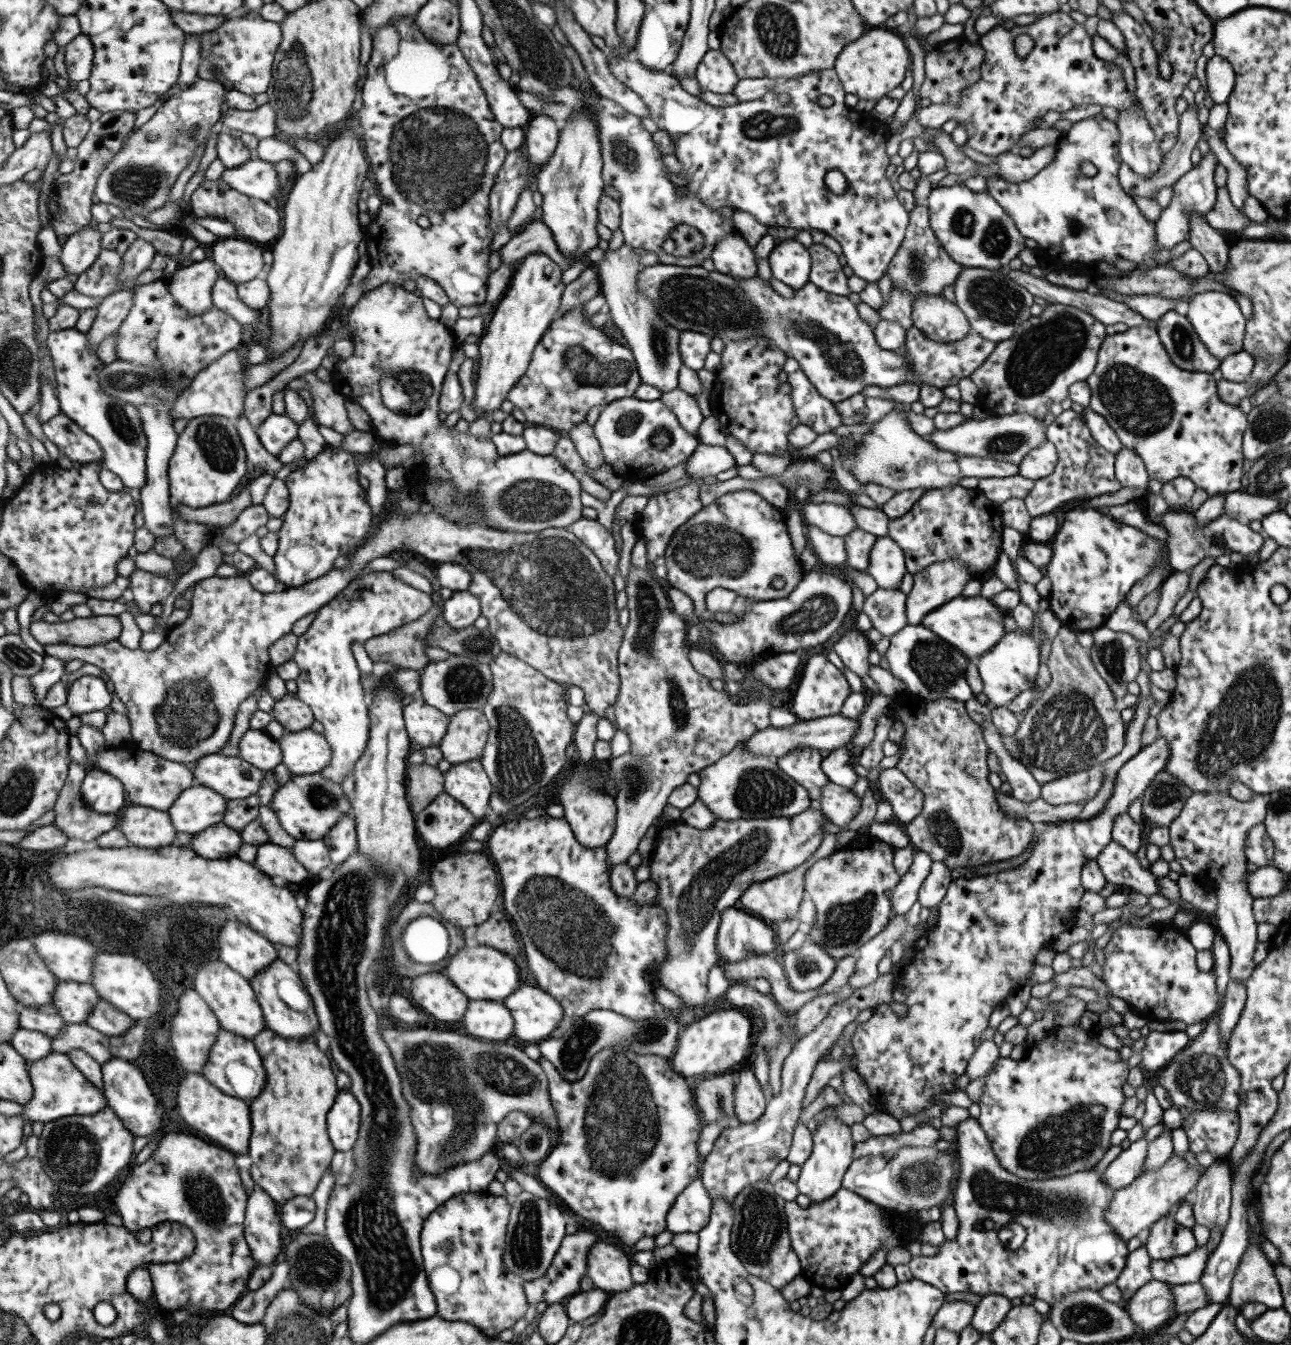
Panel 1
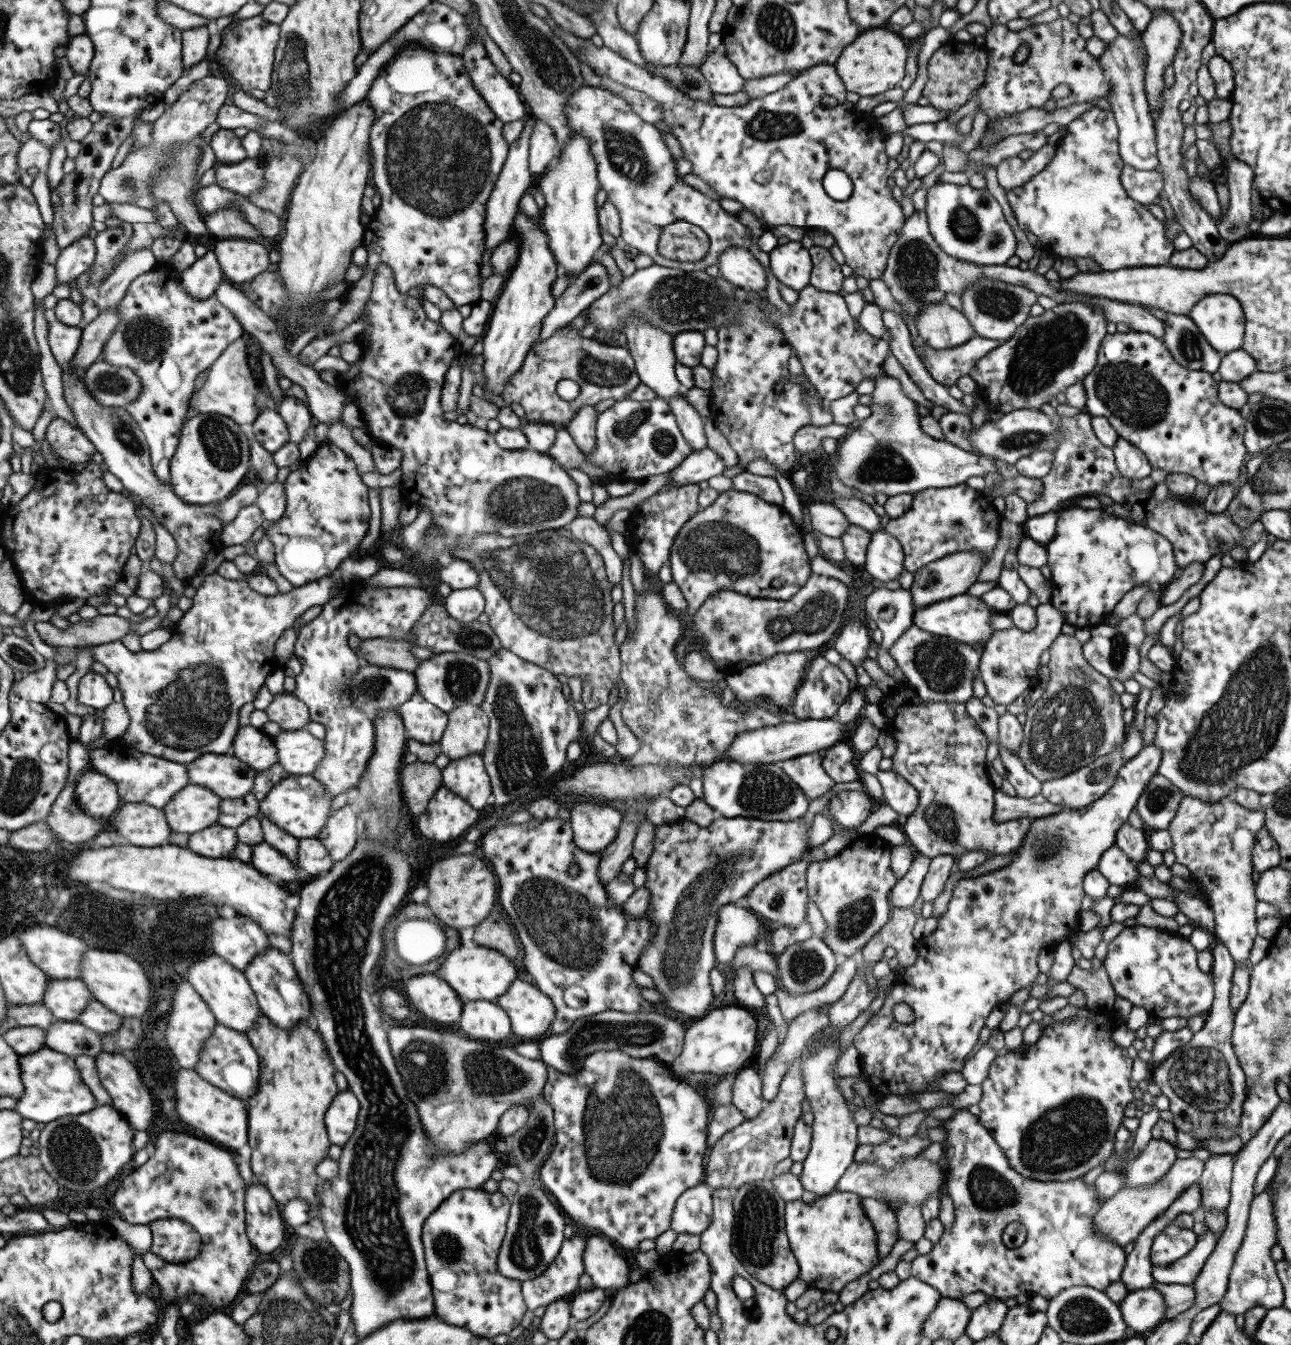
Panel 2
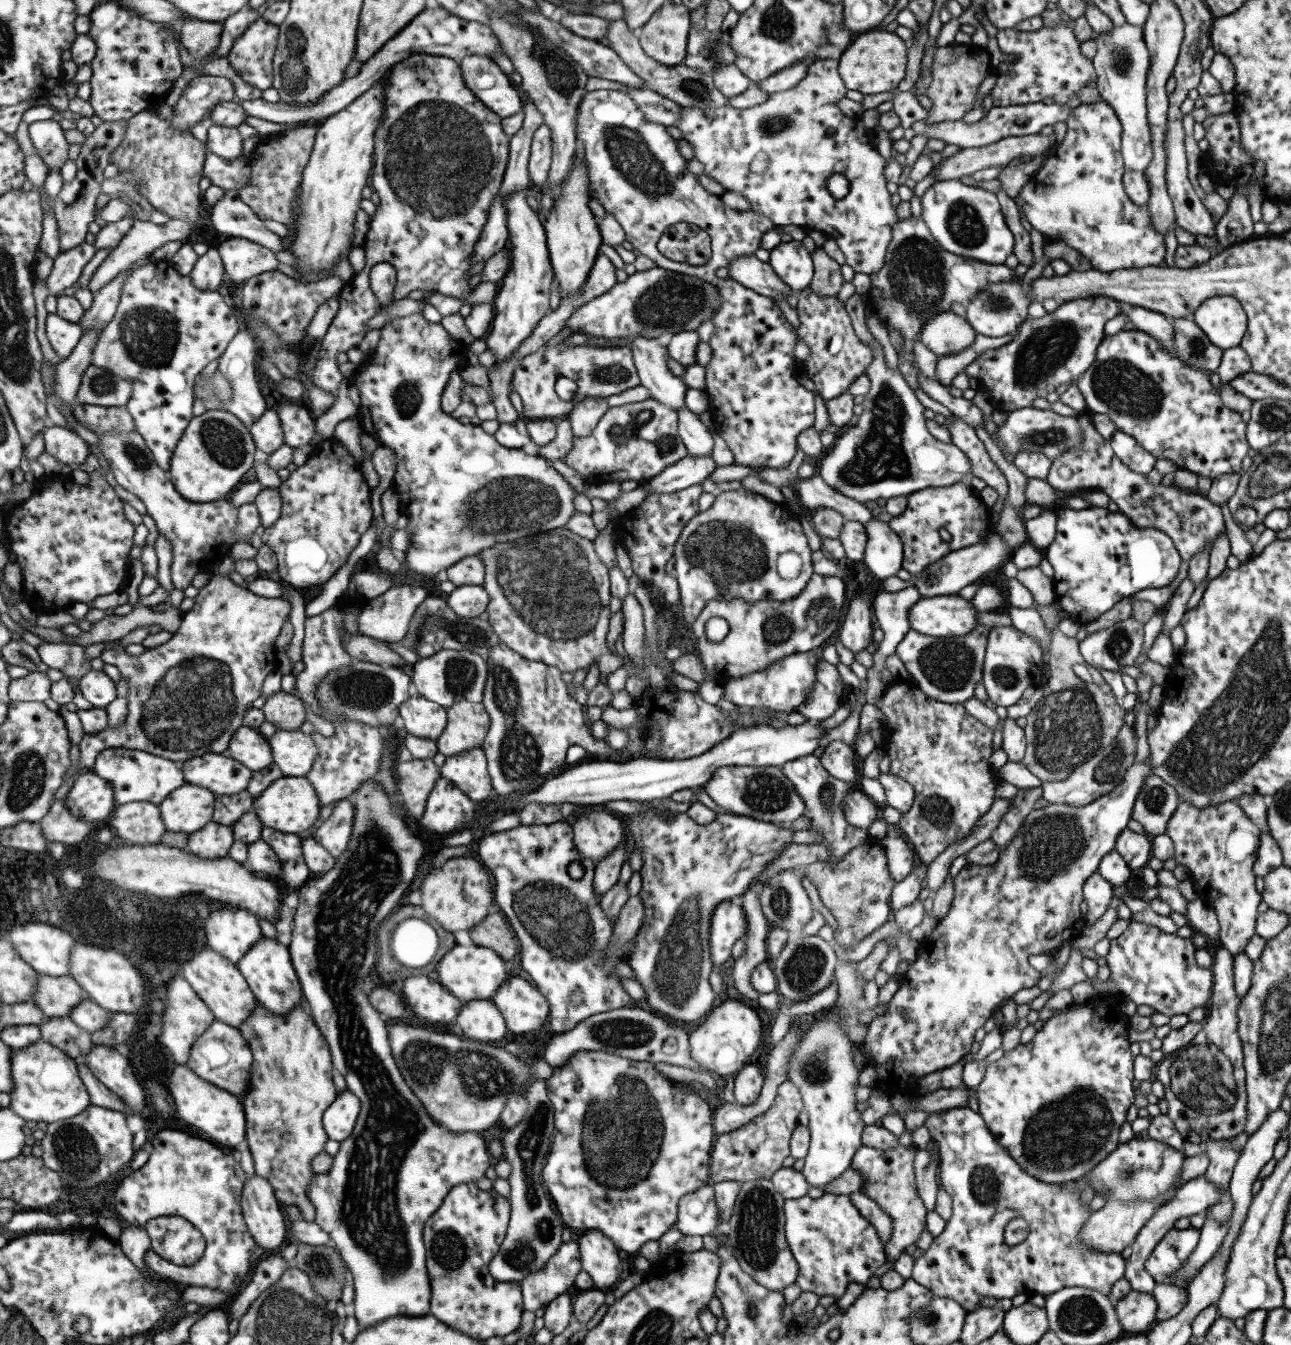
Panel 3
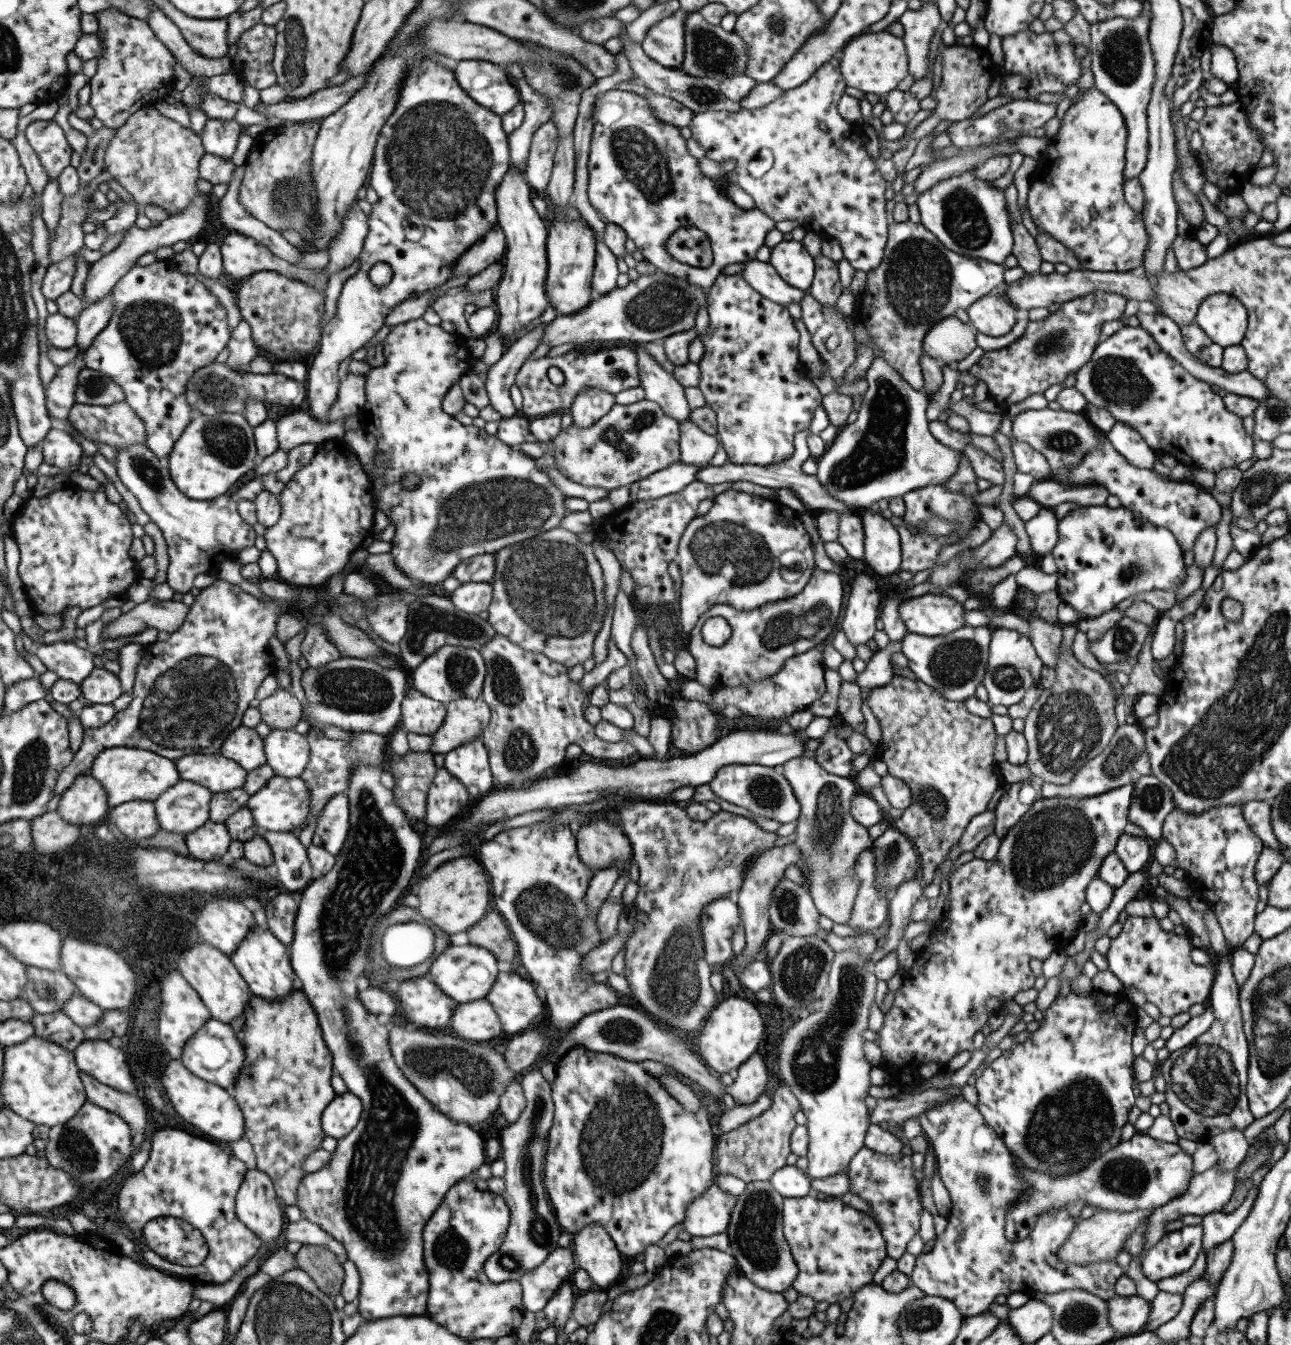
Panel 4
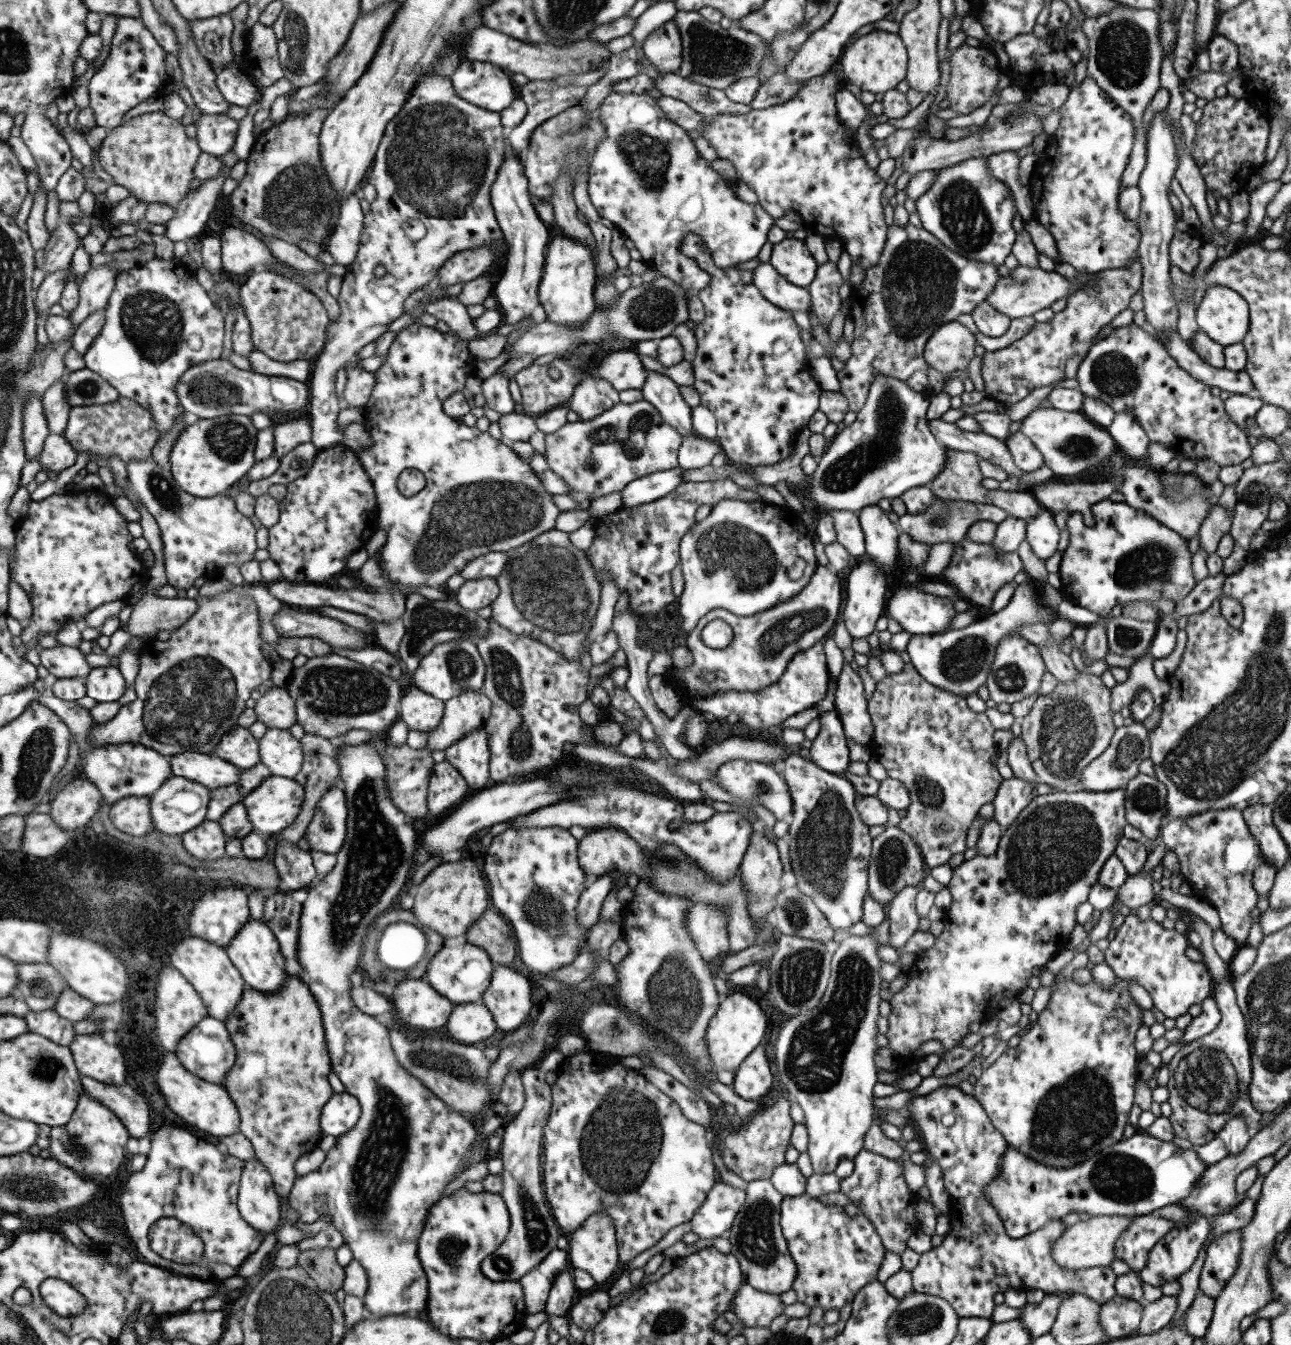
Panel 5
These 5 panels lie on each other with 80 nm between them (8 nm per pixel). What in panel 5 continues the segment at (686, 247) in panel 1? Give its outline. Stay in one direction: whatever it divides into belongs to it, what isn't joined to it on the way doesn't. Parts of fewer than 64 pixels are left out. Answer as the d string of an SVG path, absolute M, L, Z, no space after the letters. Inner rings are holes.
M688 232L680 240L678 249L683 252L683 255L687 259L693 258L695 262L710 276L710 281L707 286L704 286L701 290L694 292L699 300L703 304L704 318L699 324L690 324L692 327L692 333L696 340L696 349L694 357L691 359L691 366L693 370L693 384L692 387L699 394L700 406L707 408L715 418L716 421L716 442L720 447L720 451L726 457L728 463L735 466L749 466L763 467L770 466L783 461L791 455L793 444L795 439L799 435L799 432L808 427L809 419L818 410L818 402L820 398L820 388L817 382L813 381L811 375L809 375L808 365L806 364L805 354L803 353L803 343L801 343L801 329L795 323L791 312L785 309L777 308L770 302L767 302L765 298L761 296L757 287L752 283L752 270L740 270L735 267L717 268L713 262L708 251L702 247L696 249L695 244L698 243L700 238L692 232Z

